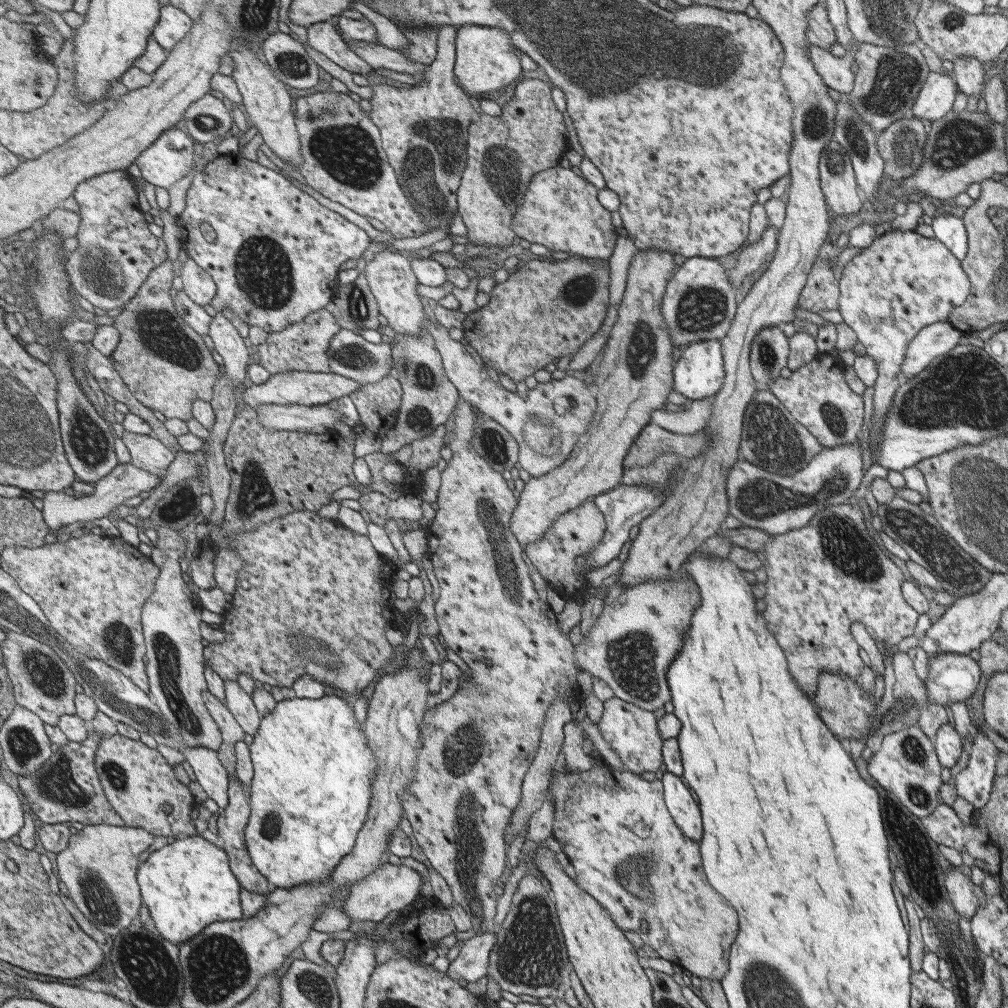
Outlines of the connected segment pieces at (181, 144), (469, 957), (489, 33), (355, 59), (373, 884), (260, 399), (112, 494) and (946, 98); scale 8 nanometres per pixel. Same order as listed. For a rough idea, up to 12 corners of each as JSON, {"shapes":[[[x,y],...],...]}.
{"shapes":[[[170,129],[135,163],[150,187],[168,189],[198,157],[188,133]],[[494,931],[463,940],[447,972],[467,983],[487,974]],[[456,27],[452,72],[464,92],[499,90],[519,76],[509,32]],[[336,21],[308,26],[308,42],[338,66],[365,75],[371,68],[347,44]],[[381,863],[346,898],[353,920],[381,922],[418,898],[421,876]],[[285,371],[243,391],[246,407],[324,405],[361,382],[333,372]],[[121,463],[92,495],[46,492],[37,503],[58,533],[158,488],[161,476]],[[928,70],[912,105],[919,120],[951,110],[956,83],[946,70]]]}

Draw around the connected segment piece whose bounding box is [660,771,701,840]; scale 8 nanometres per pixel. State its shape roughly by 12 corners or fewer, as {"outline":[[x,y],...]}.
{"outline":[[675,774],[661,776],[664,800],[681,833],[701,838],[701,814]]}

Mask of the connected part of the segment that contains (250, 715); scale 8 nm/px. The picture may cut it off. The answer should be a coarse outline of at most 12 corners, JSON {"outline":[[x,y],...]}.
{"outline":[[226,681],[226,705],[254,735],[263,716],[237,682]]}

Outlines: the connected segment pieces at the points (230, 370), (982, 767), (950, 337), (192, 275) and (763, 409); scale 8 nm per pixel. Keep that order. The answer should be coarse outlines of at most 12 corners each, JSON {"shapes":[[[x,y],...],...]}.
{"shapes":[[[220,312],[208,335],[236,388],[247,380],[254,349]],[[983,732],[955,774],[957,796],[978,809],[989,799],[999,750]],[[948,321],[927,324],[909,341],[901,380],[958,343]],[[193,259],[180,263],[183,290],[197,304],[213,304],[218,286]],[[768,390],[745,409],[739,457],[793,475],[818,440]]]}

